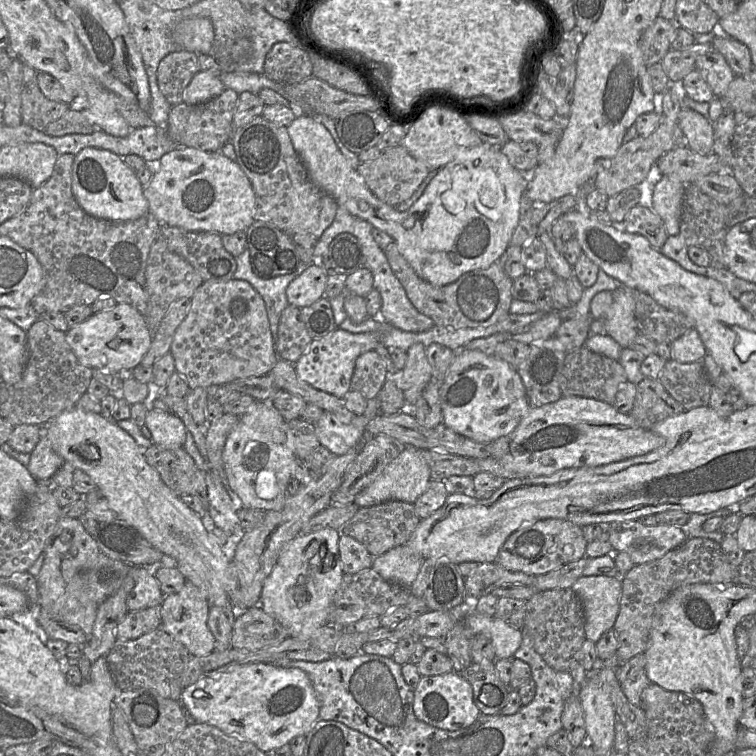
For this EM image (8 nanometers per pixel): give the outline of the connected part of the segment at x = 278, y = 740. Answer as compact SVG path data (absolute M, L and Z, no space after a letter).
M248 663L238 667L232 667L222 674L213 675L212 677L206 676L200 678L197 680L197 682L182 690L179 701L193 722L205 723L211 726L215 726L226 734L253 743L257 748L265 753L273 753L298 735L306 736L311 731L315 722L319 720L319 701L308 675L299 668L282 668L269 663Z

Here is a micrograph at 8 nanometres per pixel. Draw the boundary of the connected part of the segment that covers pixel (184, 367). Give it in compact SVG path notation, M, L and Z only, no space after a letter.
M234 278L226 282L206 281L197 288L189 312L174 334L169 353L174 358L175 371L185 378L190 390L267 375L279 360L262 297L249 282Z

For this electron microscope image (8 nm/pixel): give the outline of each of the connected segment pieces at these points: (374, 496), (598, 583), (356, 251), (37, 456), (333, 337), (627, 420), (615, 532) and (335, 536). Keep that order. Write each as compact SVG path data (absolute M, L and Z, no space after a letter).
M408 445L392 462L386 466L381 475L354 499L359 508L369 507L387 501L414 503L427 489L431 480L430 468L424 459L424 450Z
M604 575L581 576L571 587L583 605L586 637L594 643L605 632L613 629L620 607L622 592L621 580L622 577L614 578Z
M350 233L337 235L327 252L320 258L320 264L328 275L349 275L365 268L365 259L356 237Z
M42 428L42 436L30 454L28 471L39 481L54 476L64 463L64 459L52 449L49 440L43 435Z
M336 328L328 335L312 339L305 352L294 364L300 380L313 388L343 398L351 390L350 383L357 358L374 350L379 344L379 338L373 333L350 333Z
M562 396L540 407L531 407L508 435L493 441L492 456L523 477L539 477L571 468L596 467L641 456L663 446L665 438L637 425L630 414L618 412L613 405L581 396Z
M638 520L613 522L605 530L612 551L627 553L634 565L659 559L689 539L680 526L645 526Z
M332 528L299 534L283 549L263 583L260 603L256 607L276 619L290 637L308 639L328 623L333 597L344 576L339 538L339 531Z

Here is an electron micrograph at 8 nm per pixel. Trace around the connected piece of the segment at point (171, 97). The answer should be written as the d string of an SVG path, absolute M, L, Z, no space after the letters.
M179 49L161 60L157 82L171 106L183 103L183 92L199 71L198 54L191 51Z

